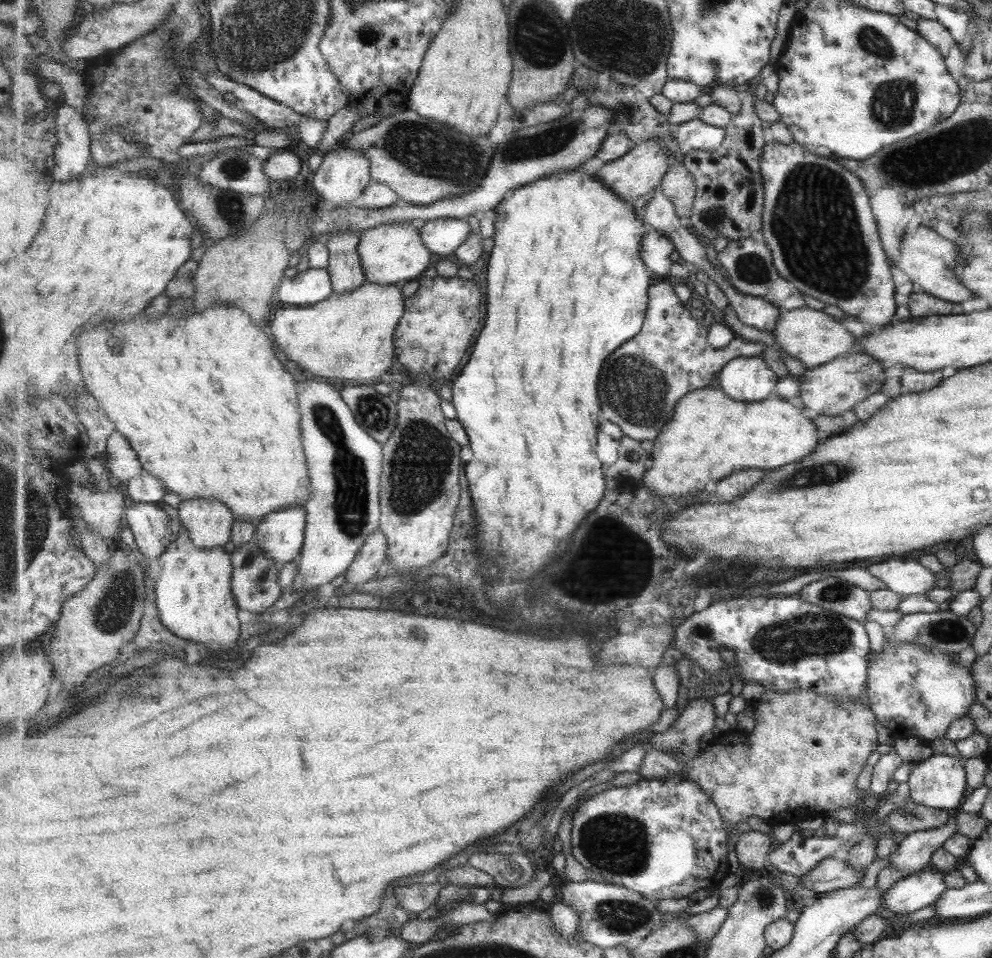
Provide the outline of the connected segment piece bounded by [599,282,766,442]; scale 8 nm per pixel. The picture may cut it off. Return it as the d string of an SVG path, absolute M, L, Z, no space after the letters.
M657 283L650 286L650 304L646 312L642 332L637 337L627 341L615 354L607 359L599 382L599 398L602 400L602 418L617 424L624 436L641 440L654 440L667 428L667 422L675 418L675 410L684 397L695 390L709 387L717 371L723 370L728 362L739 357L759 357L764 353L765 344L735 338L729 346L717 350L708 341L710 327L703 325L700 312L685 308L685 302L680 298L674 285Z

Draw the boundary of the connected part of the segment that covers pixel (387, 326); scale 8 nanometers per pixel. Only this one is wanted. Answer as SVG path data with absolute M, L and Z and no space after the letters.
M366 283L347 294L334 292L328 300L307 307L287 307L277 304L276 312L267 326L272 332L278 348L288 360L296 362L305 375L323 377L339 385L374 385L381 382L381 376L392 372L398 366L396 360L395 331L406 312L406 299L403 299L401 285L381 285Z

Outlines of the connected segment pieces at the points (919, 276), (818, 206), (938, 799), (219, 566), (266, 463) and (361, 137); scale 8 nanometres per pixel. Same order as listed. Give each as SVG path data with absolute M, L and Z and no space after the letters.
M918 225L911 233L903 233L900 238L899 256L896 258L893 268L904 272L912 284L917 284L924 293L947 302L959 301L971 302L974 300L973 291L958 282L957 274L954 274L954 266L958 262L958 247L954 242L943 239L933 229Z
M773 141L771 144L765 145L762 157L760 160L760 167L765 184L765 200L764 211L762 216L762 234L768 247L771 249L775 266L777 267L780 276L794 284L802 294L817 298L819 302L831 306L837 306L844 314L854 316L857 322L861 322L864 326L871 329L879 328L883 325L891 324L891 316L895 312L895 302L893 302L893 282L891 282L891 274L889 274L889 264L885 260L883 249L879 246L879 238L877 238L878 226L875 226L873 215L867 204L867 194L863 194L863 186L859 182L859 178L855 178L853 174L849 174L845 168L841 168L837 162L827 160L827 158L820 157L813 152L809 152L798 141L793 141L789 144L781 144Z
M931 754L922 761L911 764L906 783L909 787L909 798L913 802L949 812L949 808L957 808L963 800L963 790L966 790L965 779L963 766L957 758L945 754Z
M182 526L182 533L179 536L173 544L169 545L167 552L158 562L161 571L156 581L156 601L162 623L173 634L183 639L193 640L198 645L209 647L211 644L217 644L218 648L237 646L237 640L241 636L241 622L237 616L239 614L238 601L233 594L234 563L232 562L232 555L229 555L223 546L203 550L202 547L194 543L185 526Z
M222 305L202 312L196 312L185 319L173 319L176 308L170 308L164 315L155 319L147 319L145 312L133 318L133 324L109 322L103 326L95 326L93 330L85 332L79 338L81 350L80 368L86 389L107 412L109 420L115 424L117 431L124 434L131 443L131 447L138 454L144 470L154 474L170 494L178 494L183 501L192 498L215 498L225 502L230 507L236 521L247 521L259 524L263 519L276 510L285 510L290 506L306 504L312 498L314 487L310 479L310 466L307 464L305 448L301 446L301 404L297 382L293 374L285 370L285 365L273 352L273 340L263 332L264 326L257 325L247 311L235 307Z
M414 110L393 113L386 119L381 119L367 130L362 130L348 140L348 147L358 150L371 163L372 178L374 182L389 186L399 194L401 199L411 205L427 206L434 202L442 201L447 197L455 197L463 193L473 192L479 188L483 178L487 176L493 154L493 148L487 136L476 136L473 138L468 134L457 132L452 126L445 126L439 122L433 122L430 118Z

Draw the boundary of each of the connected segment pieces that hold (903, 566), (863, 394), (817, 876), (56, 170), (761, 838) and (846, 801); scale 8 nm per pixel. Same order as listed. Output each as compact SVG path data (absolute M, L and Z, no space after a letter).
M890 559L869 564L864 568L881 580L891 592L904 597L911 594L925 594L933 588L935 579L929 569L925 569L915 559Z
M862 352L843 353L826 362L825 365L807 369L798 377L801 383L801 403L808 411L818 416L842 416L877 391L883 384L882 374L885 368L870 356Z
M824 858L807 874L803 876L803 887L817 896L823 893L839 891L855 887L863 878L863 871L853 871L847 862Z
M66 103L56 104L59 142L49 168L53 181L71 182L87 171L92 160L92 132L85 113Z
M755 830L742 833L735 846L739 863L746 868L761 870L767 862L767 855L770 856L775 848L773 842L774 839L767 833Z
M799 688L793 691L766 692L755 702L757 723L747 735L747 741L739 741L737 750L727 750L725 754L713 754L710 748L702 749L691 762L679 762L674 754L659 750L649 742L644 747L648 750L638 773L643 779L666 779L681 775L689 781L702 786L719 807L727 827L735 829L735 824L745 822L749 816L757 816L768 823L797 823L807 818L821 816L826 810L851 808L857 798L865 793L855 791L855 778L865 765L865 760L877 746L875 740L875 718L859 700L840 702L818 691Z

